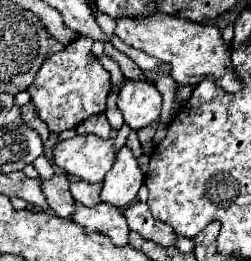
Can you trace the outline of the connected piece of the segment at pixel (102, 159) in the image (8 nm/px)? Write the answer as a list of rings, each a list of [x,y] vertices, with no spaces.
[[[127,124],[115,139],[99,139],[95,135],[75,135],[55,145],[55,165],[87,183],[101,183],[113,167],[119,149],[126,143],[131,128]]]

